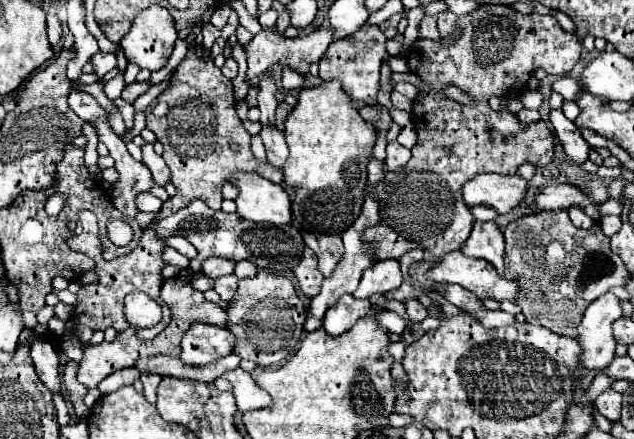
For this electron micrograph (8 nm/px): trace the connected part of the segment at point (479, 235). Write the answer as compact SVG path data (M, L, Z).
M475 221L473 231L461 251L467 257L481 257L499 269L497 273L503 275L503 251L505 251L505 239L495 221Z

